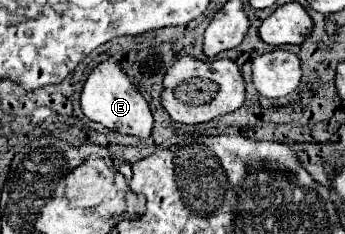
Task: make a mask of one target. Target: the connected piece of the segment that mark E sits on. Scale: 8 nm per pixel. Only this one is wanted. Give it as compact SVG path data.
M108 57L106 61L102 61L100 65L96 65L92 69L92 73L88 75L88 79L84 83L84 89L82 89L82 95L80 95L80 105L82 105L84 115L90 121L102 123L104 127L120 131L120 133L136 135L140 139L150 137L150 131L152 131L150 105L142 97L142 93L134 87L134 83L130 81L122 63L116 61L114 57Z

